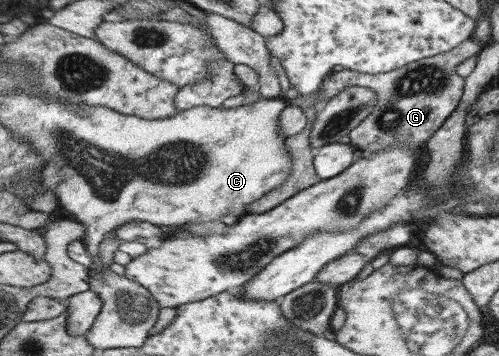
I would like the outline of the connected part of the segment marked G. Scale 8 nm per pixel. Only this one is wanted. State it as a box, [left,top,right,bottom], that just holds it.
[311,37,483,153]

